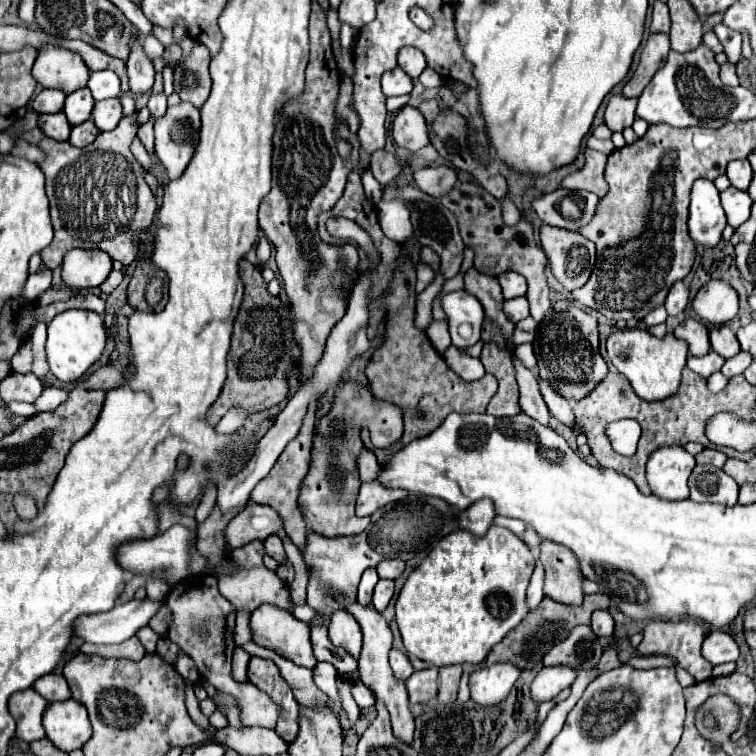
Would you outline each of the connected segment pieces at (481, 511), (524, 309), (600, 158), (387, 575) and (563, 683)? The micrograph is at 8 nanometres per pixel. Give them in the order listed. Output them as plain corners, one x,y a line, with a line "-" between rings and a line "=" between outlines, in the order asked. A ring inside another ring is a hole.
476,501
474,505
470,505
468,509
464,509
460,515
458,515
458,523
460,523
460,529
468,529
472,531
474,535
482,537
488,533
488,529
494,525
494,517
496,517
496,507
492,501
=
518,297
518,299
504,301
504,313
506,313
506,317
510,317
510,321
514,321
514,323
526,319
526,317
530,315
530,313
528,313
528,301
526,301
526,297
=
586,149
586,163
580,171
574,171
562,179
562,187
566,189
586,189
596,193
598,197
604,197
608,193
608,183
604,181
604,167
606,167
606,155
=
384,559
376,569
378,569
380,579
396,579
404,571
404,561
400,561
400,559
=
560,665
560,667
544,667
536,679
532,681
532,697
536,703
544,703
550,701
552,697
556,697
562,689
570,687
576,679
578,671
570,669
568,665

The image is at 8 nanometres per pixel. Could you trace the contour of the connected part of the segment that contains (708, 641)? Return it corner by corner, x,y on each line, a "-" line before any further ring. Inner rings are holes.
710,631
708,637
702,643
702,655
712,663
728,663
736,661
740,657
740,647
738,643
724,631

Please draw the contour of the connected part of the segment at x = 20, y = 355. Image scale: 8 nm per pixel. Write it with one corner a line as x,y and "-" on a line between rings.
30,339
18,349
18,353
12,357
12,367
14,371
20,371
20,373
28,373
30,371
30,365
32,365
32,349
30,349

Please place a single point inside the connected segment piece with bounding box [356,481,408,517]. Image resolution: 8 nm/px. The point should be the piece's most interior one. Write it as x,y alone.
372,495

